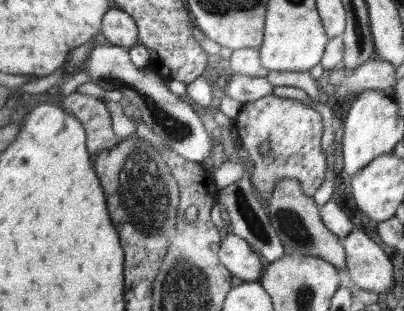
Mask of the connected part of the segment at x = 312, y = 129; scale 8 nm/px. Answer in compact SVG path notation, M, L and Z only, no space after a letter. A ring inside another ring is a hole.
M270 94L270 95L267 95L266 97L262 97L260 99L257 99L256 101L252 101L252 102L248 102L248 103L245 103L242 105L242 107L239 109L239 112L237 114L237 117L235 117L235 122L233 123L234 127L238 130L238 136L239 138L242 140L242 143L241 145L248 150L248 153L249 153L249 156L250 156L250 159L252 160L251 163L253 163L253 167L254 169L251 170L251 184L253 185L253 189L256 191L256 194L258 195L258 197L260 199L265 199L267 200L267 205L268 205L268 200L272 197L272 192L275 190L275 187L276 187L276 183L278 183L281 179L283 179L284 177L288 178L288 179L297 179L299 182L300 182L300 185L301 185L301 188L302 188L302 191L304 192L304 195L308 195L308 196L313 196L314 193L316 193L316 190L318 189L318 187L320 187L320 185L322 185L322 182L324 181L324 177L326 177L326 151L324 152L320 146L320 143L321 143L321 138L322 138L322 132L323 132L323 128L322 128L322 115L314 110L313 108L310 108L309 105L307 104L304 104L303 102L301 102L300 100L295 100L295 99L291 99L291 98L282 98L282 97L279 97L279 96L274 96L274 94ZM265 141L268 141L268 143L270 144L270 154L268 154L268 156L262 156L262 154L260 154L259 152L259 147L260 145L262 145Z

